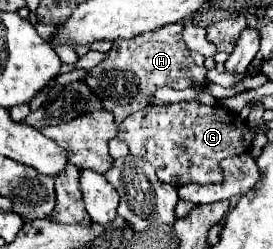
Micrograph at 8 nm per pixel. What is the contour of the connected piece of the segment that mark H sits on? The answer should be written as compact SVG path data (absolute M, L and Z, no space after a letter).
M171 23L133 39L117 39L105 59L87 71L83 83L87 83L89 89L101 99L103 109L115 115L117 125L131 113L147 107L157 87L167 85L173 89L187 89L209 85L207 67L203 65L205 59L185 45L181 33L183 25Z

